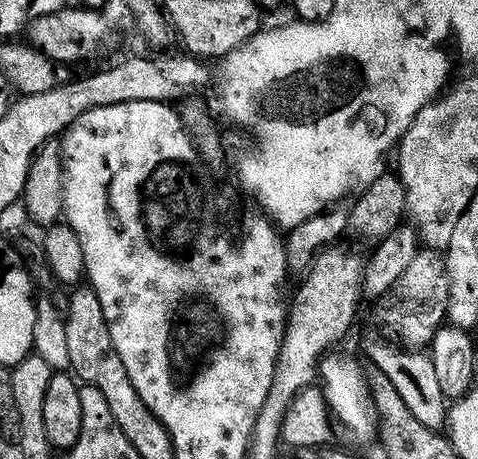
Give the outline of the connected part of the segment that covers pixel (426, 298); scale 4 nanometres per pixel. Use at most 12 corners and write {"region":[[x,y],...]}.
{"region":[[419,251],[377,301],[385,335],[425,349],[446,320],[443,253]]}

